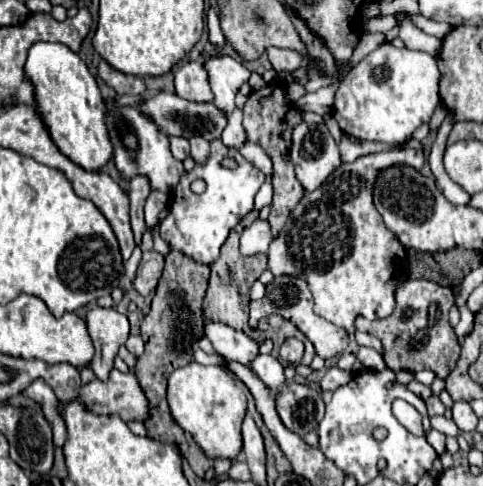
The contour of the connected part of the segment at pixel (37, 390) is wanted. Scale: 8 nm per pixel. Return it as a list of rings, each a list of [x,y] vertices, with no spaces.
[[[34,380],[30,384],[30,388],[24,390],[24,396],[32,398],[40,406],[44,418],[48,418],[48,422],[50,422],[50,426],[54,430],[54,446],[62,448],[64,442],[66,442],[66,424],[64,424],[64,418],[60,414],[58,398],[52,392],[52,388],[46,386],[44,380]]]

